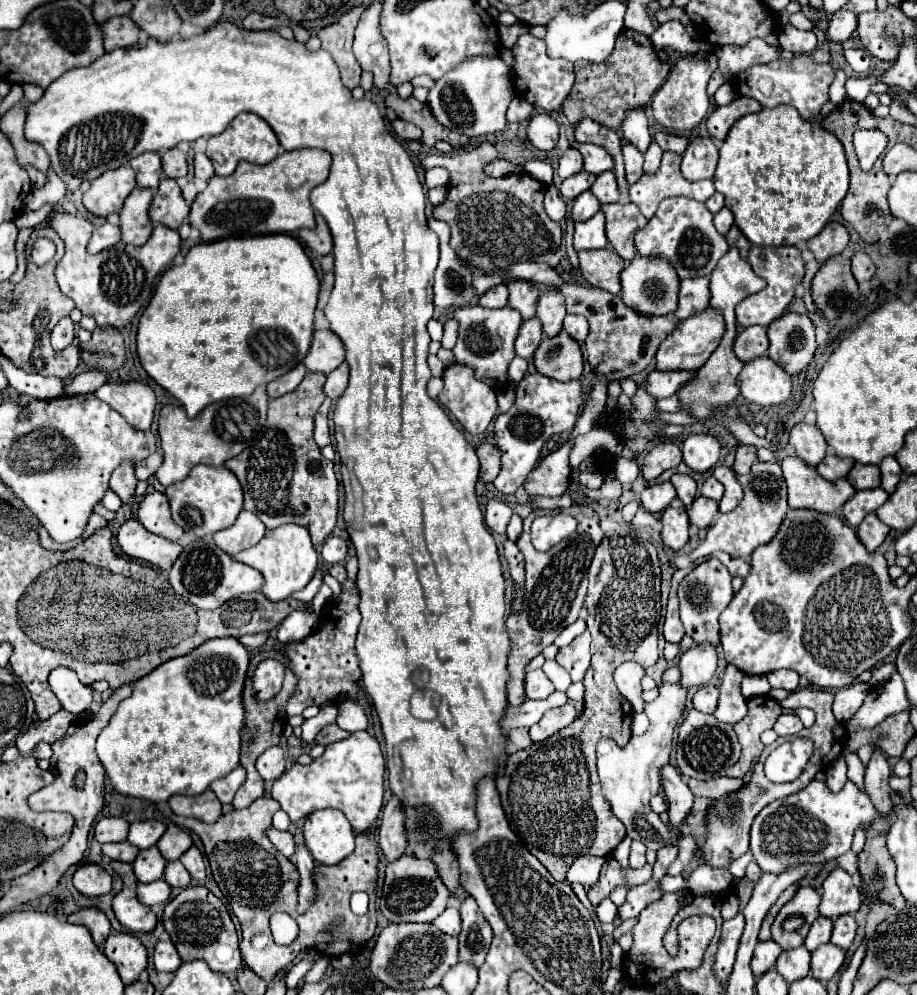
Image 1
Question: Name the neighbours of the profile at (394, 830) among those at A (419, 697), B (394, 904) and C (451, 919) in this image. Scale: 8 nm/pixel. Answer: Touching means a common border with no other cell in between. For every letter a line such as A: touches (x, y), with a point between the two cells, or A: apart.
A: touches (403, 821)
B: touches (398, 858)
C: apart

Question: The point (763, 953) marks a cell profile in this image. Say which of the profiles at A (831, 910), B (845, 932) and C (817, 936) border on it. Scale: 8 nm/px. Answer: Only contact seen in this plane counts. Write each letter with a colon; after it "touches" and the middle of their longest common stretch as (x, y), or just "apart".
A: apart
B: apart
C: apart

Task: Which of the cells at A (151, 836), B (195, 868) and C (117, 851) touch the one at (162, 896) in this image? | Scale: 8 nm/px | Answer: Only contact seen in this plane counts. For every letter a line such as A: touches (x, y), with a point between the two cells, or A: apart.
A: apart
B: apart
C: apart

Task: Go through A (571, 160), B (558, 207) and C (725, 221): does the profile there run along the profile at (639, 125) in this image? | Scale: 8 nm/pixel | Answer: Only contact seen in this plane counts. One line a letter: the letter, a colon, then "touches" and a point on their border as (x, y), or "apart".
A: apart
B: apart
C: apart

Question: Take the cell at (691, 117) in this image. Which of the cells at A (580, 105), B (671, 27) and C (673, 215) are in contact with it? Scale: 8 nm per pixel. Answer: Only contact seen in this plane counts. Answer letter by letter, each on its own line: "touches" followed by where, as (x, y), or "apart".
A: touches (659, 87)
B: touches (697, 51)
C: apart

